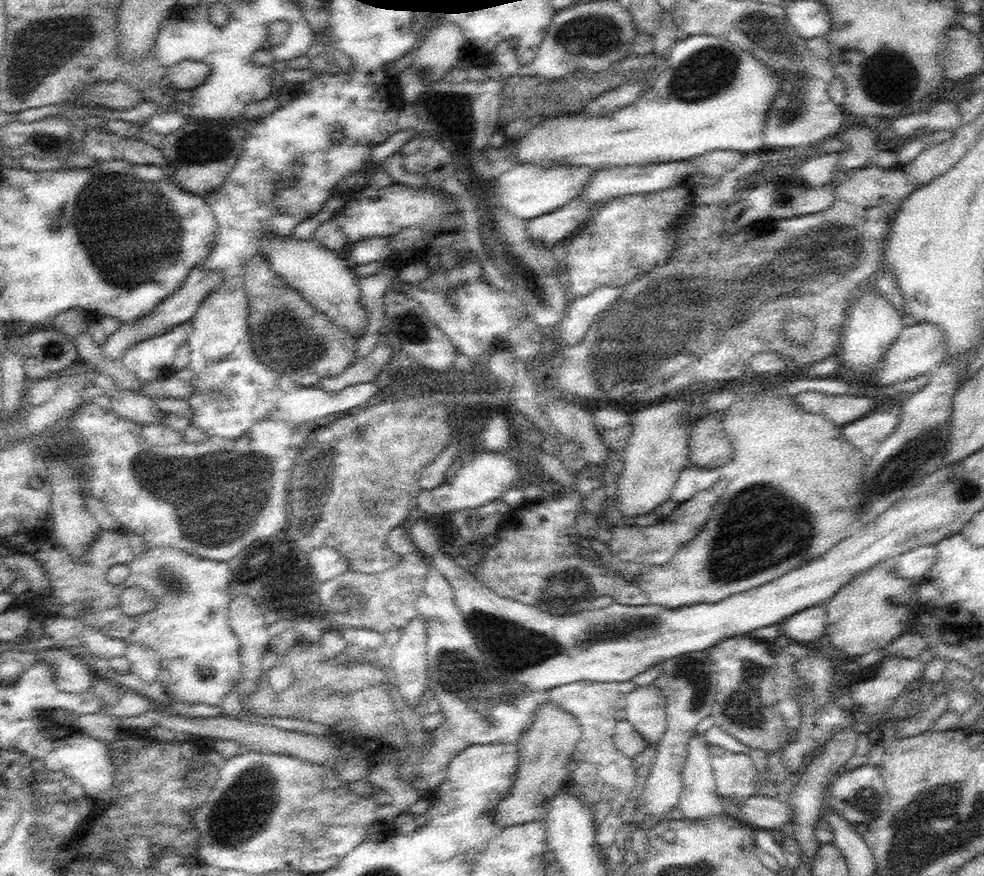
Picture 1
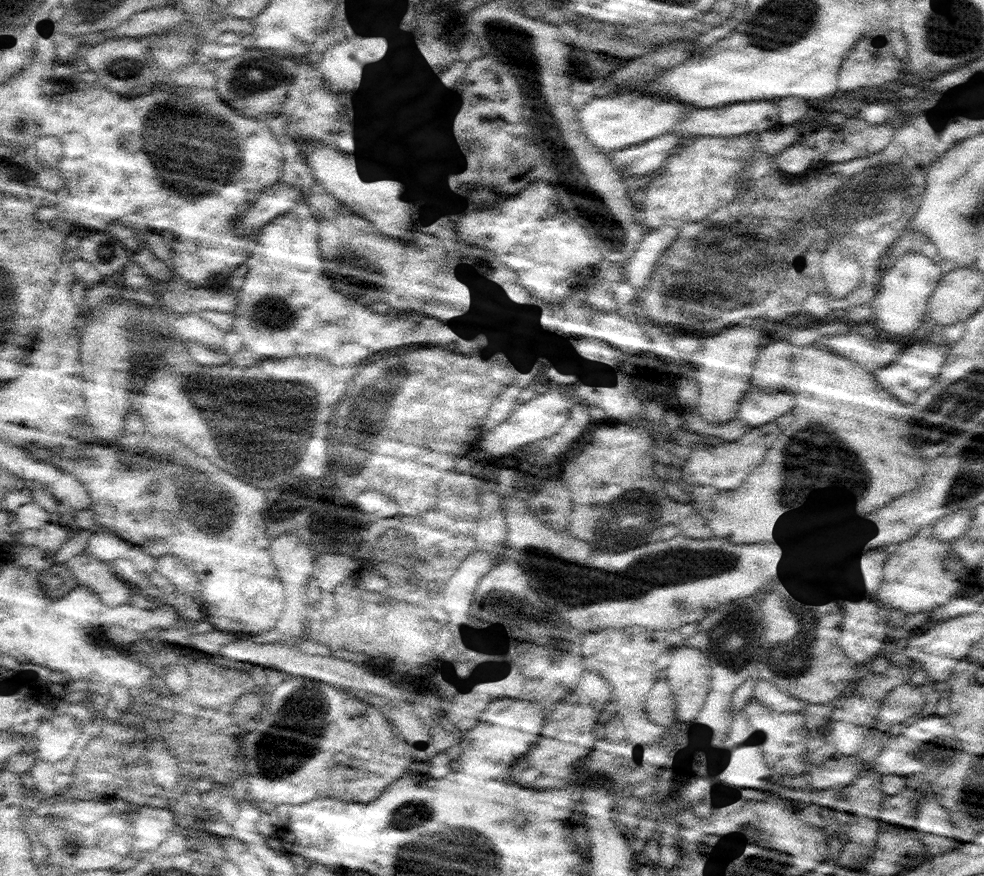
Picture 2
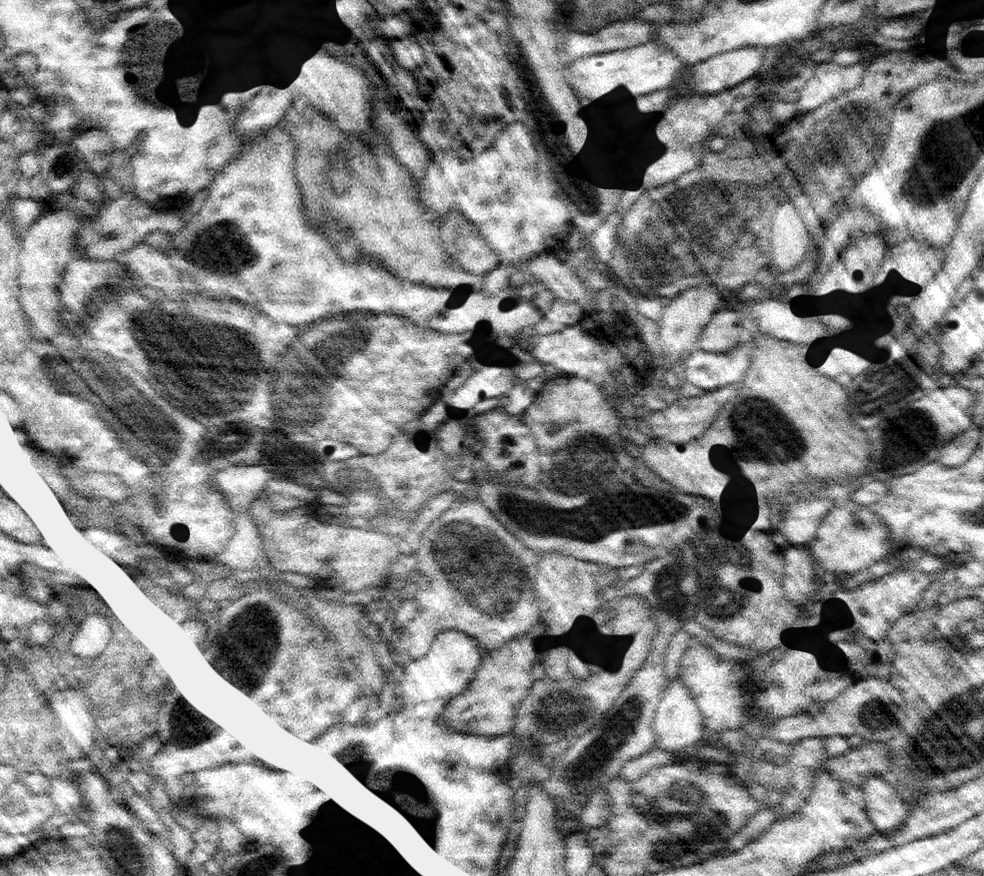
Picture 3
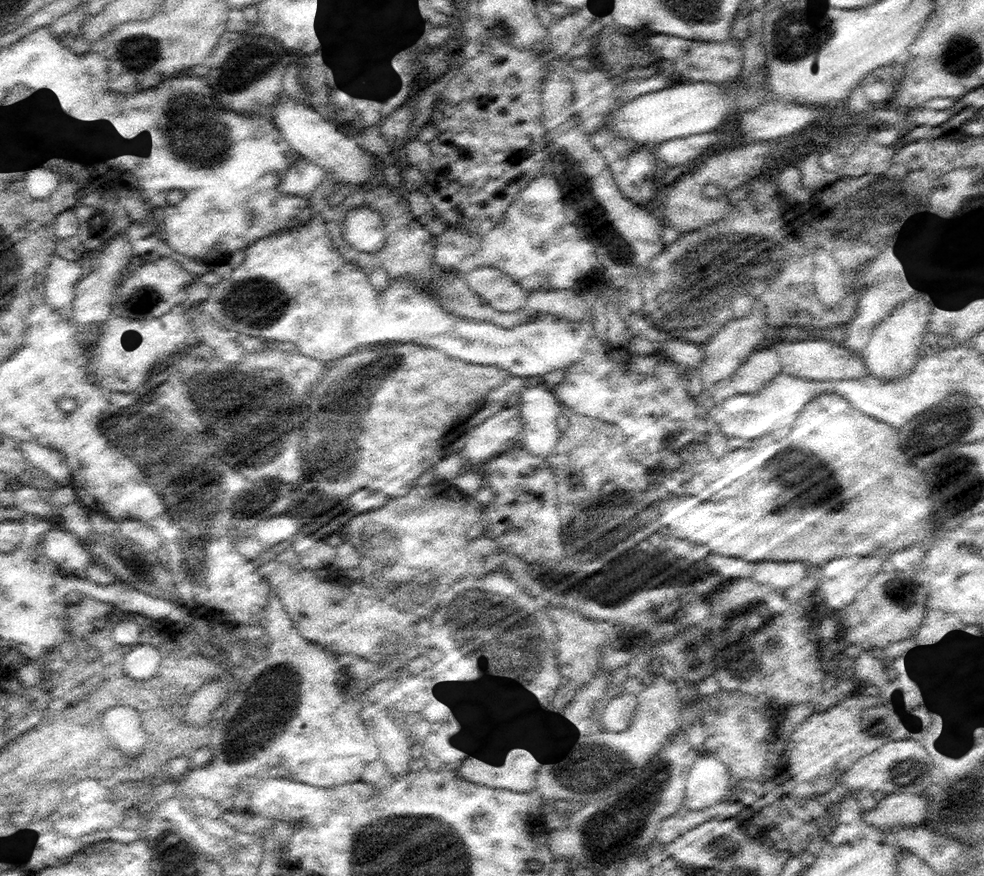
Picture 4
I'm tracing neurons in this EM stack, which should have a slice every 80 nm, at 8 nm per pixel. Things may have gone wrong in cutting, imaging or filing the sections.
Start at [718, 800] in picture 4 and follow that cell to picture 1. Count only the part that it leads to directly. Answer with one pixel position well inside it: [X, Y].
[701, 798]

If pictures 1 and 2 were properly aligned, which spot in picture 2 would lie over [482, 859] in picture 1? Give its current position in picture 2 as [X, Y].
[508, 814]

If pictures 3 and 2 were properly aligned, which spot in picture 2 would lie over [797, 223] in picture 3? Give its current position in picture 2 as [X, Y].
[844, 256]

